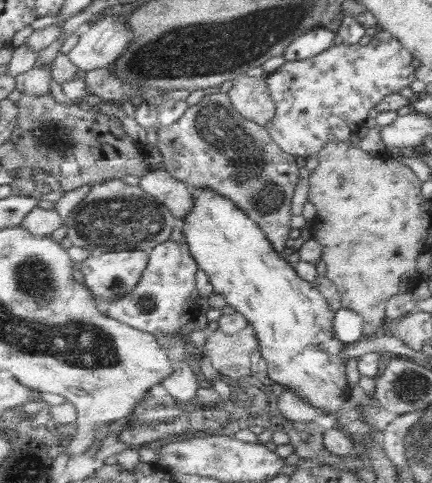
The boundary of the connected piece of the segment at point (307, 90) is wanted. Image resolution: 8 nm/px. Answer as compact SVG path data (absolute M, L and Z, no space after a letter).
M382 29L372 36L366 45L344 44L333 46L321 55L313 56L309 60L287 61L274 73L268 74L268 88L276 102L274 120L267 126L268 131L285 152L293 156L319 155L327 143L351 142L355 134L369 118L371 110L377 108L385 96L397 94L403 88L411 87L416 80L416 69L413 66L414 54L409 51L396 37Z

